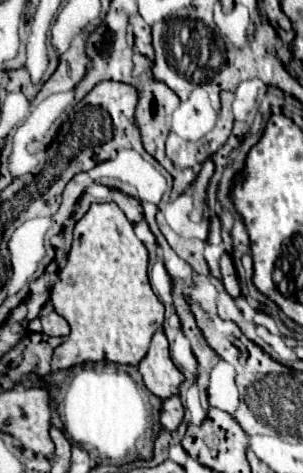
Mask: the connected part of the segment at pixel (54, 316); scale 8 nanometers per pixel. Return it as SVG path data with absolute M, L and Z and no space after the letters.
M49 312L47 316L41 316L41 324L47 336L67 336L69 334L69 324L57 312Z

